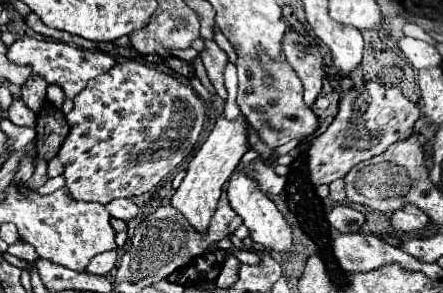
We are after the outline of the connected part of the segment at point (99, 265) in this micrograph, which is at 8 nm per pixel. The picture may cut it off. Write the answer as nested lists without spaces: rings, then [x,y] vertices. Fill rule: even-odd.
[[[103,252],[103,254],[97,254],[91,262],[89,262],[89,266],[87,266],[87,272],[91,272],[91,274],[109,274],[115,266],[107,266],[107,258],[111,258],[111,260],[115,260],[117,258],[117,252],[113,254],[113,256],[107,256],[107,252]]]

